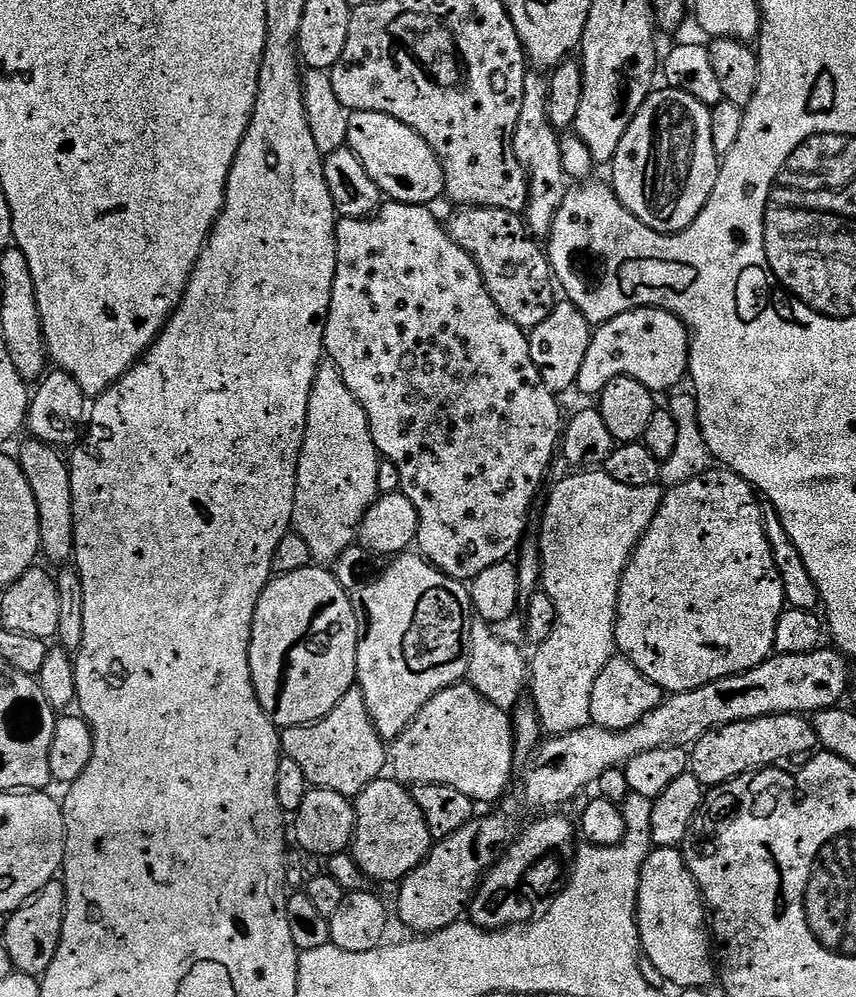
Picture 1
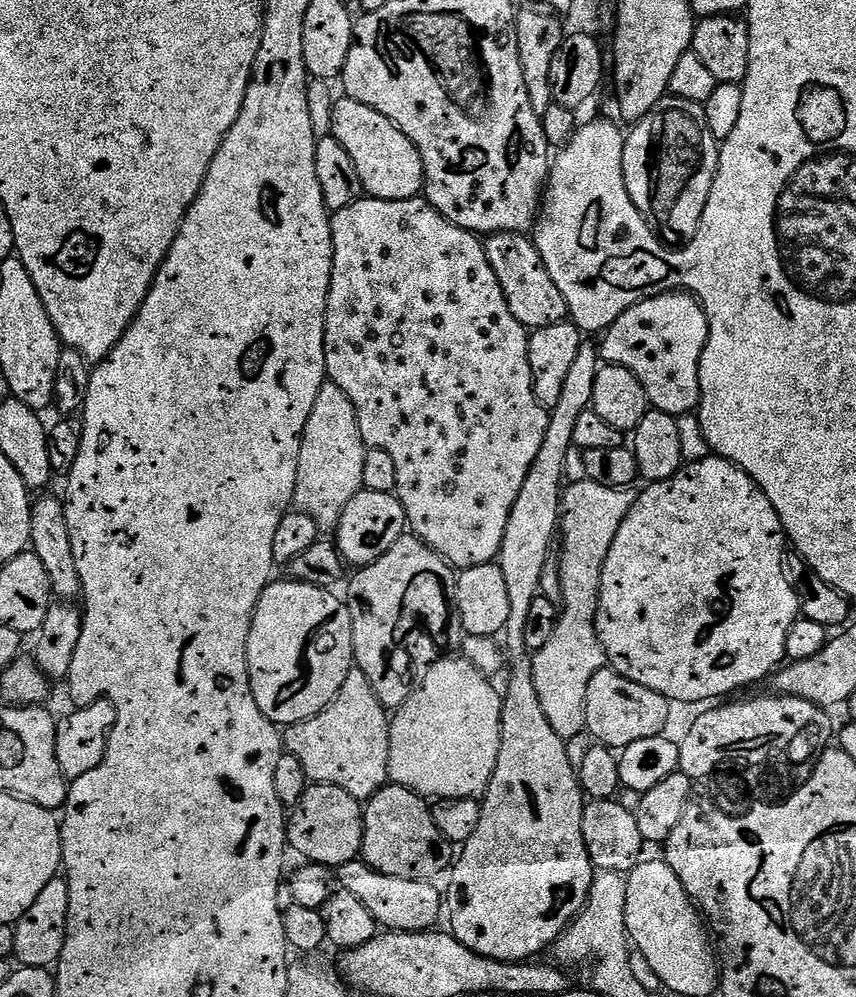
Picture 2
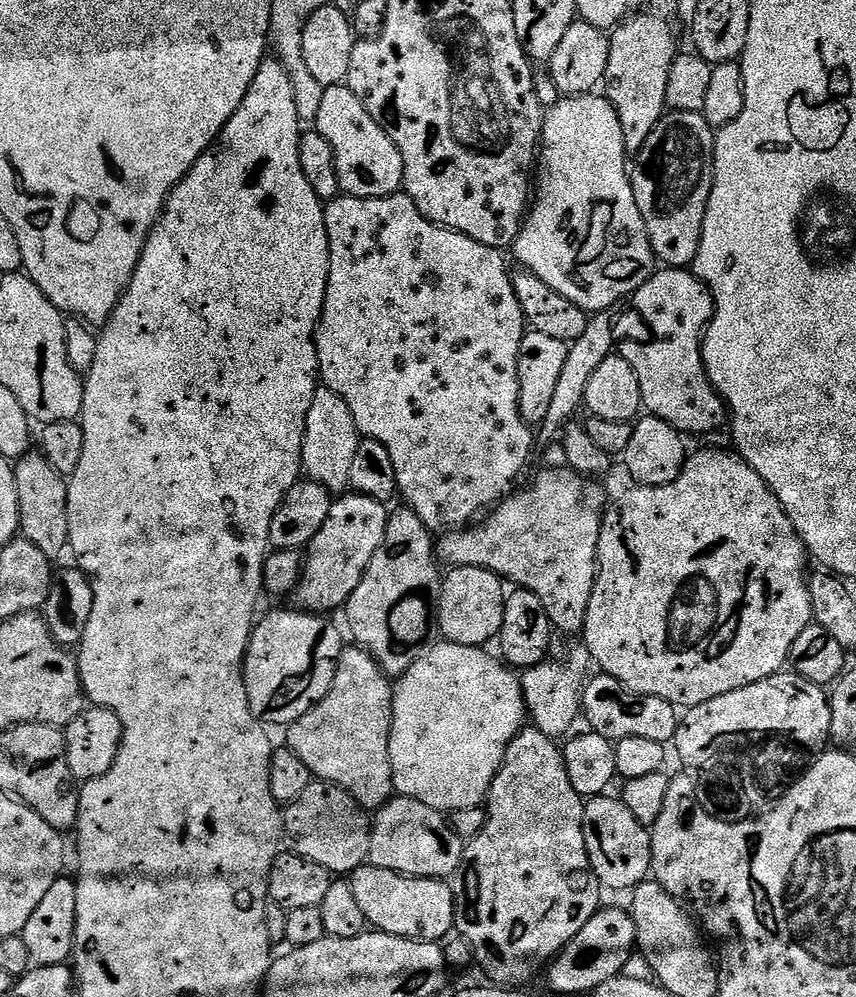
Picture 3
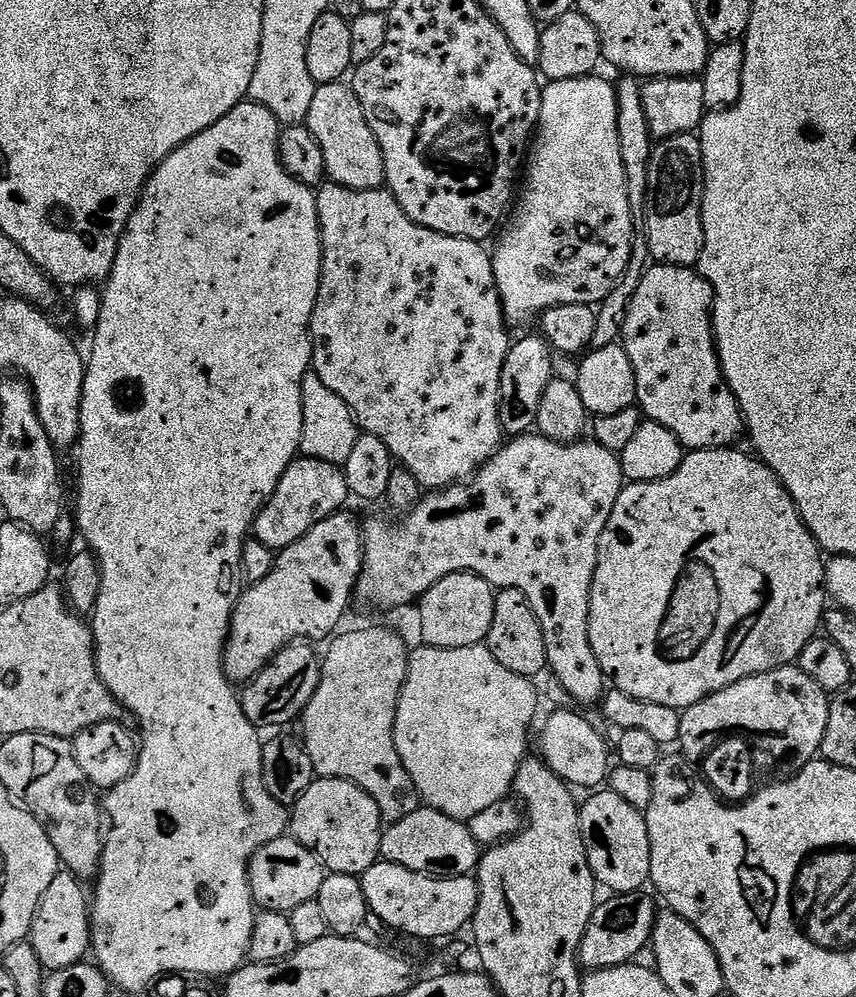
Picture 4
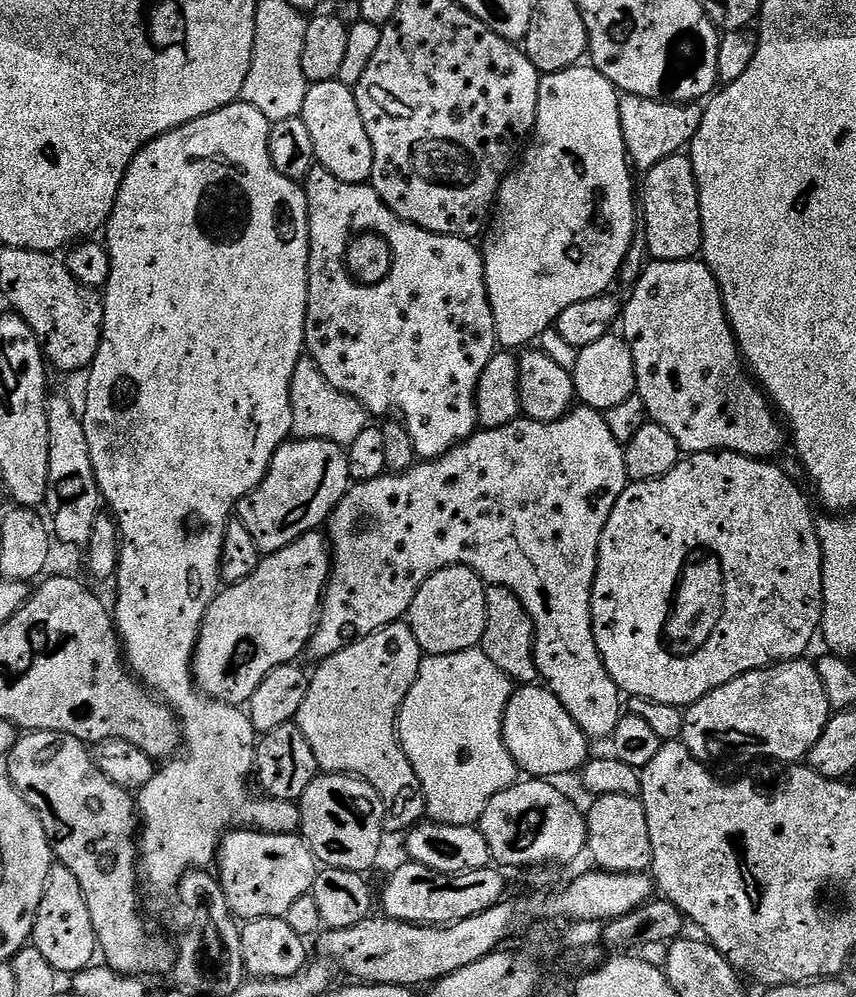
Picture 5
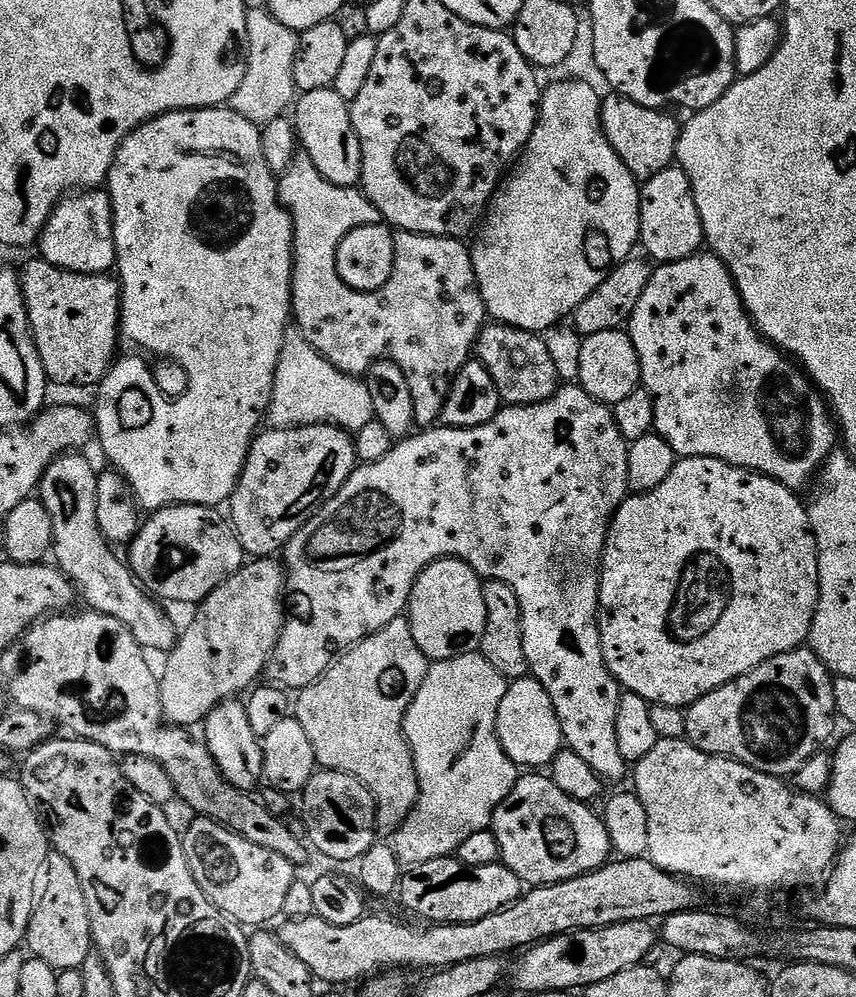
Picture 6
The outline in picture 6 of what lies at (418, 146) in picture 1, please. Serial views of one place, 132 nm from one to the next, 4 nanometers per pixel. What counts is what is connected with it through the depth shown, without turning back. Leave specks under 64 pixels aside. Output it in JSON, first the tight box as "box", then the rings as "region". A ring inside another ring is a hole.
{"box":[294,87,362,187],"region":[[[335,87],[305,92],[295,101],[294,123],[299,147],[310,154],[310,162],[334,186],[357,187],[362,174],[362,150],[358,146],[358,134],[354,134],[352,109],[349,101],[343,100]]]}

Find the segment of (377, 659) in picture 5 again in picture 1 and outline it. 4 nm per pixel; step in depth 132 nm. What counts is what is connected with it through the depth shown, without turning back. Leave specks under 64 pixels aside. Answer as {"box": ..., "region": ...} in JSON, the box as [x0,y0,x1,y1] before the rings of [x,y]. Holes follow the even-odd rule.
{"box":[280,686,390,798],"region":[[[359,686],[352,689],[326,714],[313,724],[303,728],[285,728],[280,732],[280,747],[287,759],[293,760],[306,774],[313,788],[334,790],[349,798],[359,796],[370,782],[385,775],[390,756],[386,751],[386,741],[380,737],[376,724],[366,710],[366,698]]]}

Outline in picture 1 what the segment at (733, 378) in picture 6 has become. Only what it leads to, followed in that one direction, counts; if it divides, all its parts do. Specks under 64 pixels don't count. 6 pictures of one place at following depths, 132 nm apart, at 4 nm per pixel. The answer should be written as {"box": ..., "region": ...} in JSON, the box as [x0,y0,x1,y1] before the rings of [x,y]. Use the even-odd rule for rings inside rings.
{"box":[576,306,690,398],"region":[[[633,306],[629,312],[626,314],[618,314],[610,322],[599,325],[593,331],[592,341],[590,342],[590,350],[586,350],[586,362],[582,362],[582,370],[578,370],[578,378],[576,379],[576,388],[578,392],[581,392],[584,396],[592,396],[592,398],[599,397],[601,390],[605,388],[608,383],[611,382],[614,378],[619,376],[629,376],[634,378],[638,382],[642,382],[642,386],[646,386],[654,394],[661,394],[660,392],[671,393],[673,390],[679,389],[680,383],[685,383],[686,377],[688,376],[688,353],[690,351],[690,333],[687,328],[685,328],[684,323],[679,320],[674,314],[670,314],[666,310],[661,308],[653,308],[651,306]]]}

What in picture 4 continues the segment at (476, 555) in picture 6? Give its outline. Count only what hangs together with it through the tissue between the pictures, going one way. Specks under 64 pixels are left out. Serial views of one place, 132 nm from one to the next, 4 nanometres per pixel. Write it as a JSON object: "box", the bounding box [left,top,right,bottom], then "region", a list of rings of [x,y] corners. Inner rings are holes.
{"box":[355,434,625,705],"region":[[[525,434],[509,439],[478,469],[475,476],[467,482],[452,484],[449,488],[429,491],[427,495],[416,501],[411,510],[403,513],[404,520],[372,520],[369,524],[363,525],[364,568],[360,571],[360,581],[356,584],[355,599],[361,600],[368,608],[400,608],[403,604],[415,605],[420,597],[426,595],[435,584],[442,582],[442,578],[455,572],[472,572],[476,576],[482,577],[487,584],[491,584],[497,590],[502,588],[522,590],[526,594],[530,606],[534,606],[534,614],[544,631],[550,672],[556,675],[557,682],[578,703],[599,705],[606,691],[606,677],[598,666],[598,658],[594,658],[594,650],[590,646],[588,607],[590,606],[590,590],[598,558],[598,538],[602,538],[602,530],[606,530],[606,522],[610,522],[614,502],[618,502],[618,494],[623,490],[625,483],[619,455],[606,450],[606,446],[598,446],[591,438],[581,438],[575,444],[559,444],[539,434]]]}

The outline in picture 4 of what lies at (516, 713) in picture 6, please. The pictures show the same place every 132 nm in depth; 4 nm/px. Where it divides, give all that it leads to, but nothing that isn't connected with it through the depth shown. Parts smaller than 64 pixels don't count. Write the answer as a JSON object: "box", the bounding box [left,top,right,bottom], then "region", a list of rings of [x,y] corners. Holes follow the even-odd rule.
{"box":[540,710,610,790],"region":[[[568,710],[554,713],[546,722],[546,729],[540,736],[541,759],[571,787],[594,790],[601,787],[610,774],[608,748],[601,734],[582,715]]]}

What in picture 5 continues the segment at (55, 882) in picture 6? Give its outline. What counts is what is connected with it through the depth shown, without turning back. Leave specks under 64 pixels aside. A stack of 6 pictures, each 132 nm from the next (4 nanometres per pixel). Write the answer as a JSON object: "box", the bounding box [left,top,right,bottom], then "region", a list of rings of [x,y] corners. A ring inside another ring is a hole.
{"box":[31,862,97,974],"region":[[[58,862],[53,863],[46,878],[46,890],[38,906],[31,943],[40,951],[42,958],[46,958],[49,966],[60,974],[75,974],[82,971],[93,963],[92,955],[97,955],[94,922],[90,922],[90,910],[86,910],[82,886],[78,886],[78,878],[74,878],[74,874],[70,874],[70,870],[66,870],[66,866]]]}

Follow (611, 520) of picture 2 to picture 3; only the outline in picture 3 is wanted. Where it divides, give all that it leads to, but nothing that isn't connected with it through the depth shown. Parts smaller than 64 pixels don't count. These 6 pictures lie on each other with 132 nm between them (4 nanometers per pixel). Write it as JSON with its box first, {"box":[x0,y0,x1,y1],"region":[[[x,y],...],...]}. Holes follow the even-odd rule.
{"box":[519,646,590,738],"region":[[[577,646],[569,654],[568,660],[560,660],[557,664],[552,663],[545,662],[533,668],[523,669],[519,677],[524,695],[524,707],[531,723],[542,734],[561,738],[560,736],[567,737],[572,732],[570,730],[575,726],[576,719],[579,721],[582,716],[582,693],[586,677],[589,675],[588,664],[590,668],[588,649]]]}

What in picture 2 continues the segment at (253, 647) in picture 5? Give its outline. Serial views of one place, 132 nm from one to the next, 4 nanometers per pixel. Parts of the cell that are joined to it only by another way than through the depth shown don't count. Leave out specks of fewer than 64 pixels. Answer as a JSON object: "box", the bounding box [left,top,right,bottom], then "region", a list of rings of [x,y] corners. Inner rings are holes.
{"box":[334,490,407,570],"region":[[[362,490],[354,494],[354,498],[350,498],[350,502],[346,505],[346,510],[342,510],[338,526],[334,529],[334,543],[345,565],[352,567],[353,564],[353,569],[359,570],[367,564],[378,562],[378,558],[382,558],[382,554],[386,554],[386,550],[390,550],[390,546],[394,546],[394,542],[398,542],[398,538],[405,535],[407,528],[406,510],[395,494]]]}

